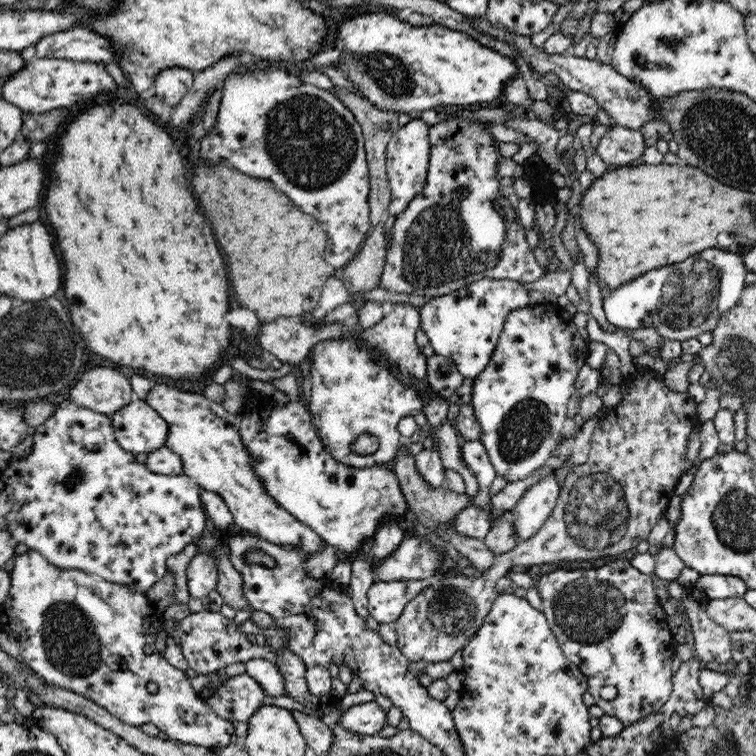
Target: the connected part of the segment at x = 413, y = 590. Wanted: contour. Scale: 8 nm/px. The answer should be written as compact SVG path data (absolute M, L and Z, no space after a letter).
M421 580L375 581L368 588L369 614L379 623L392 625L402 614L406 603L424 588Z

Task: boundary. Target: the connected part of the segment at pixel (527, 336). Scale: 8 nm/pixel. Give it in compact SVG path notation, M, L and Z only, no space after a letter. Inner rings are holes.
M542 302L522 310L512 310L506 318L498 344L490 362L474 378L470 404L482 427L480 442L486 447L496 474L506 477L508 482L526 478L533 470L542 469L557 447L562 426L566 422L566 406L574 390L576 376L586 364L589 348L580 335L573 316L558 303Z

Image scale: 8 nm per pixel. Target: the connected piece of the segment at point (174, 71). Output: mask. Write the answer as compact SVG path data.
M172 67L162 70L152 85L157 98L169 109L178 104L192 88L193 78L191 70Z

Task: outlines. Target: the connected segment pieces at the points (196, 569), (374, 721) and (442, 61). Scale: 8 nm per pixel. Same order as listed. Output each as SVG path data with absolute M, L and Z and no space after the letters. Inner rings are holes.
M200 551L186 568L190 596L204 598L218 584L218 561L212 553Z
M373 700L366 704L356 704L341 716L341 726L349 732L367 736L377 735L387 726L387 712Z
M382 9L378 12L352 13L339 26L334 50L341 50L337 69L346 73L360 94L380 110L416 115L435 106L480 104L496 100L514 78L521 76L518 65L494 49L481 45L476 39L458 30L432 24L414 26Z

